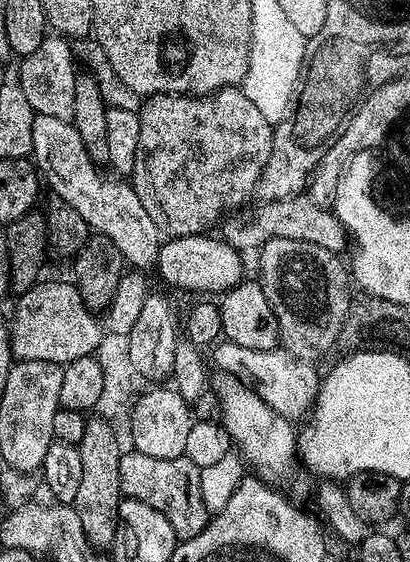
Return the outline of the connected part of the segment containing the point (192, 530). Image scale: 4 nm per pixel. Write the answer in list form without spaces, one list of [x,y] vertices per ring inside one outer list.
[[[135,450],[127,451],[120,457],[120,489],[125,498],[144,501],[144,505],[152,505],[156,513],[164,513],[179,540],[196,537],[212,518],[201,496],[200,469],[185,457],[165,459],[148,457]]]

